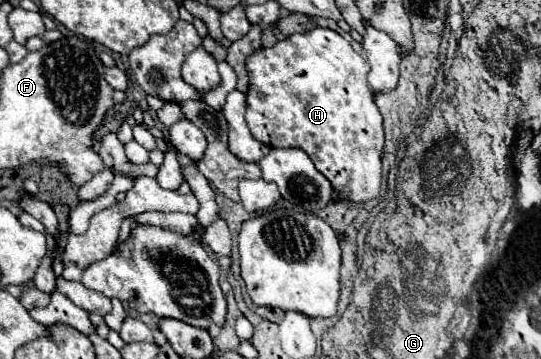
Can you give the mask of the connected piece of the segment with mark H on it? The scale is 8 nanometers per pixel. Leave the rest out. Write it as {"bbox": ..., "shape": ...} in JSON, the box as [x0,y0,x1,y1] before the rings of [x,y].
{"bbox":[246,27,384,203],"shape":[[[316,27],[308,33],[296,33],[296,35],[290,35],[288,39],[284,41],[278,41],[274,47],[268,47],[268,49],[258,49],[256,53],[252,53],[246,61],[246,67],[248,67],[248,75],[250,75],[250,89],[248,89],[248,107],[246,107],[246,123],[250,127],[250,133],[254,139],[258,139],[260,143],[264,145],[270,145],[270,147],[300,147],[308,153],[308,157],[314,161],[316,169],[326,177],[330,179],[330,183],[334,185],[334,193],[338,195],[338,199],[352,199],[356,203],[360,201],[368,201],[368,199],[374,199],[378,197],[380,193],[380,187],[382,187],[382,147],[384,147],[384,127],[383,117],[374,103],[374,93],[372,89],[368,87],[368,81],[366,81],[366,75],[370,71],[370,65],[366,61],[366,57],[362,57],[360,53],[356,53],[350,43],[336,31],[332,29],[324,29],[324,27]]]}

